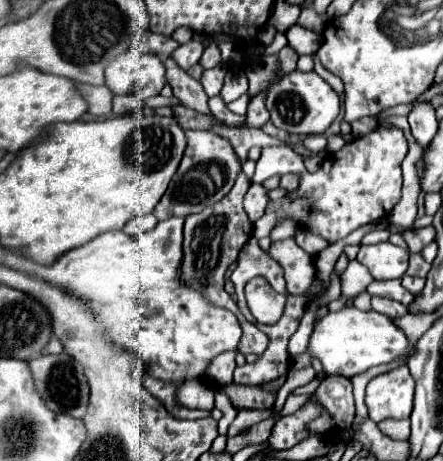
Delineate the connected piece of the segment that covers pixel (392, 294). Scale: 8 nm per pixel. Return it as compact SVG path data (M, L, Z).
M402 278L373 281L365 291L369 291L369 295L381 295L381 297L387 297L387 299L395 299L403 305L409 305L413 301L413 295L402 286Z

